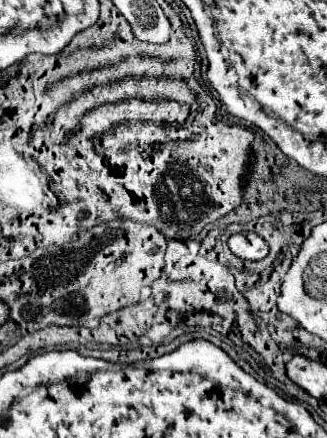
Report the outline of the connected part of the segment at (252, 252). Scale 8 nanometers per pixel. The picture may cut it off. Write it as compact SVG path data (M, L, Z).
M242 231L242 233L230 235L228 247L234 255L250 261L264 259L264 255L268 255L268 243L264 241L264 237L260 237L254 231Z

